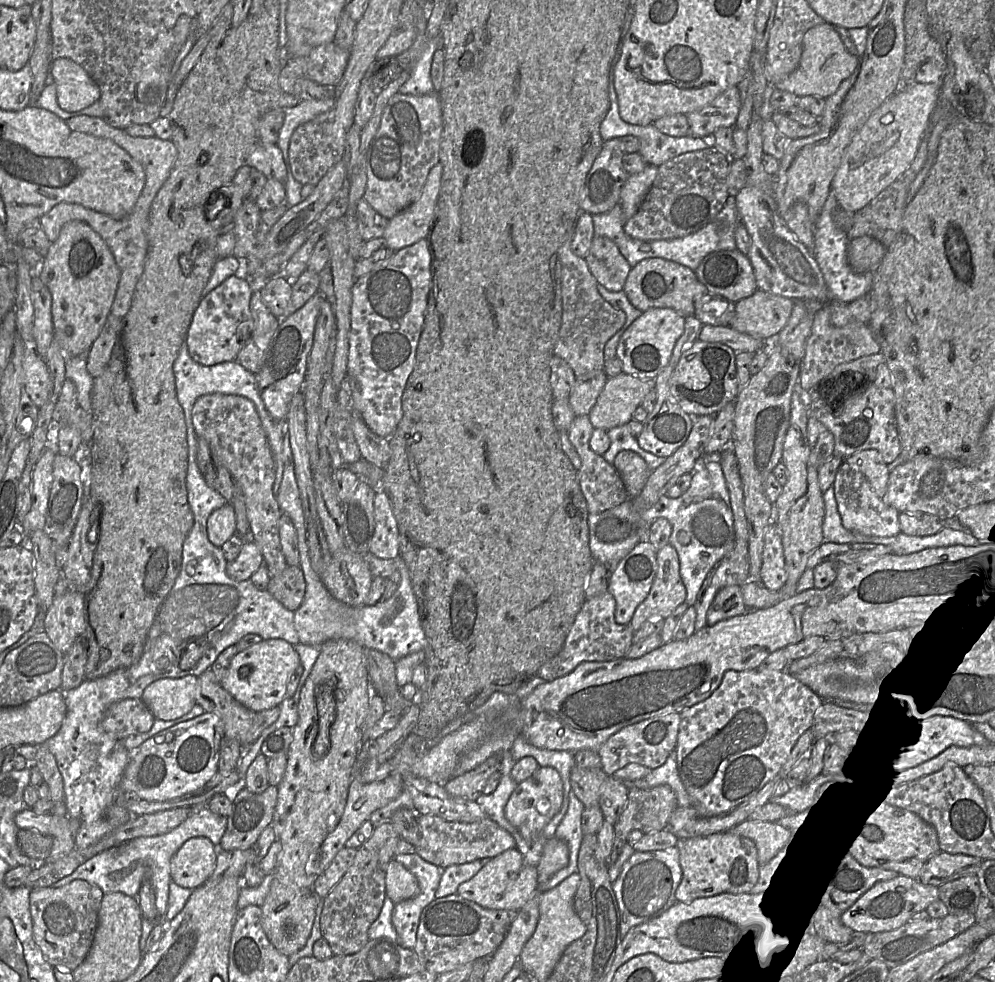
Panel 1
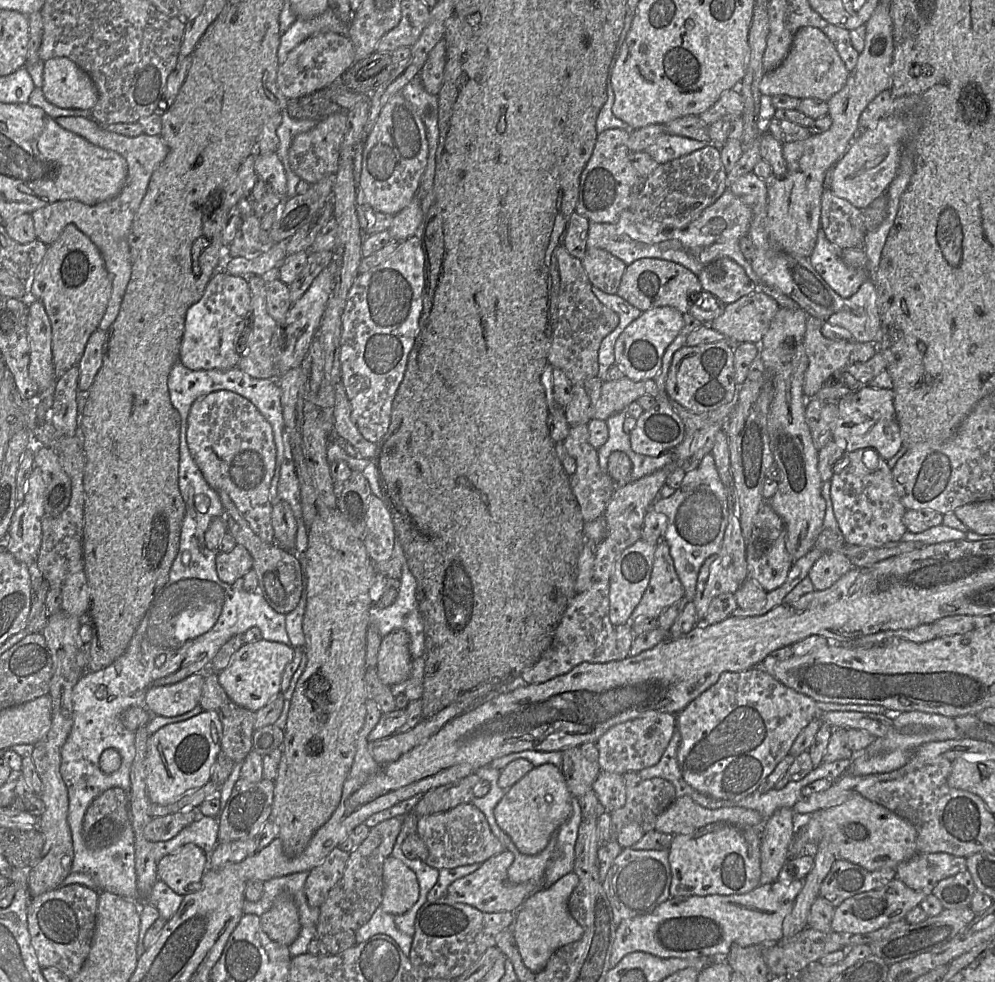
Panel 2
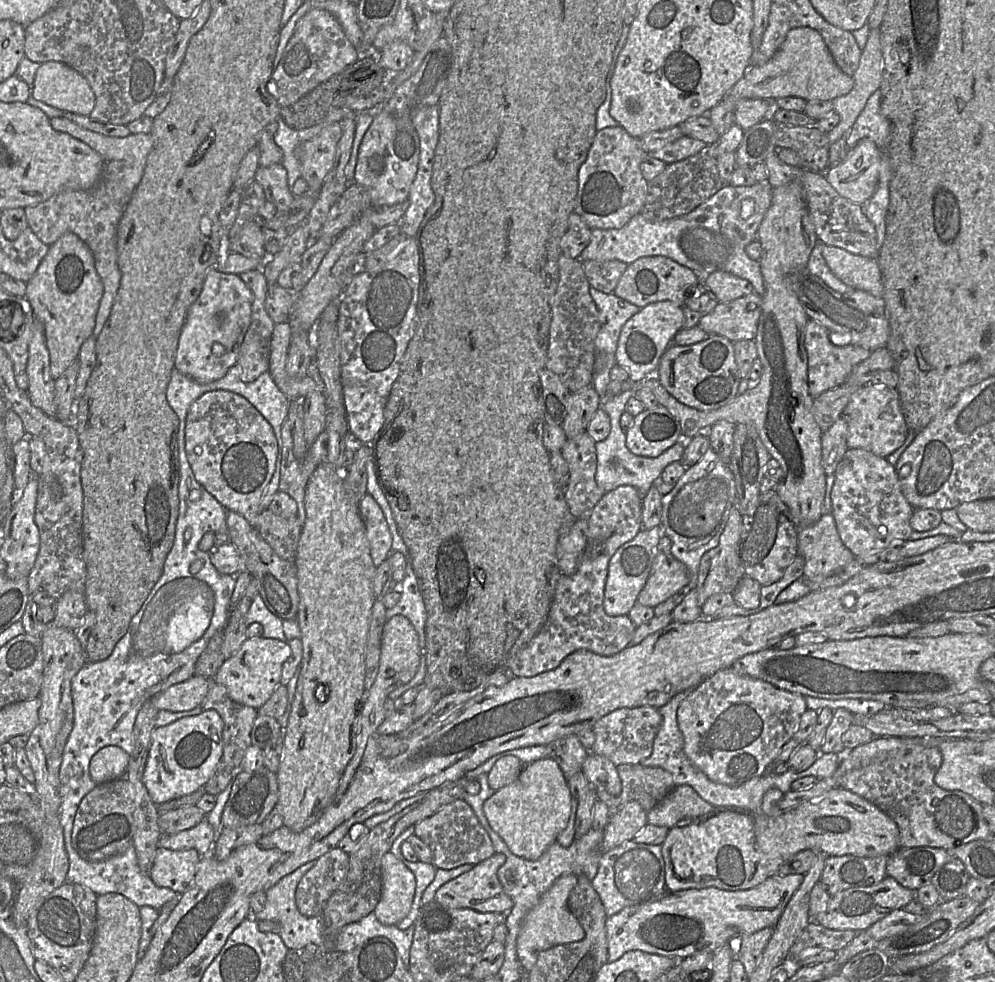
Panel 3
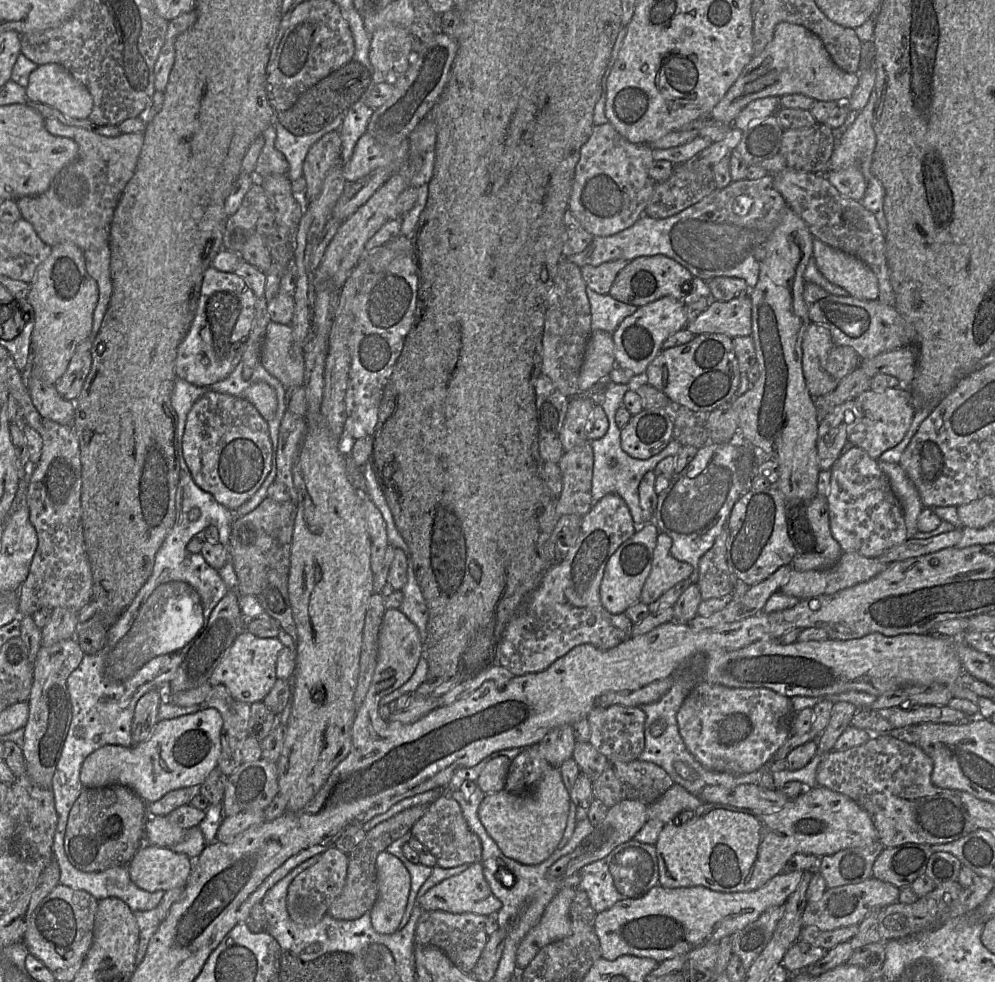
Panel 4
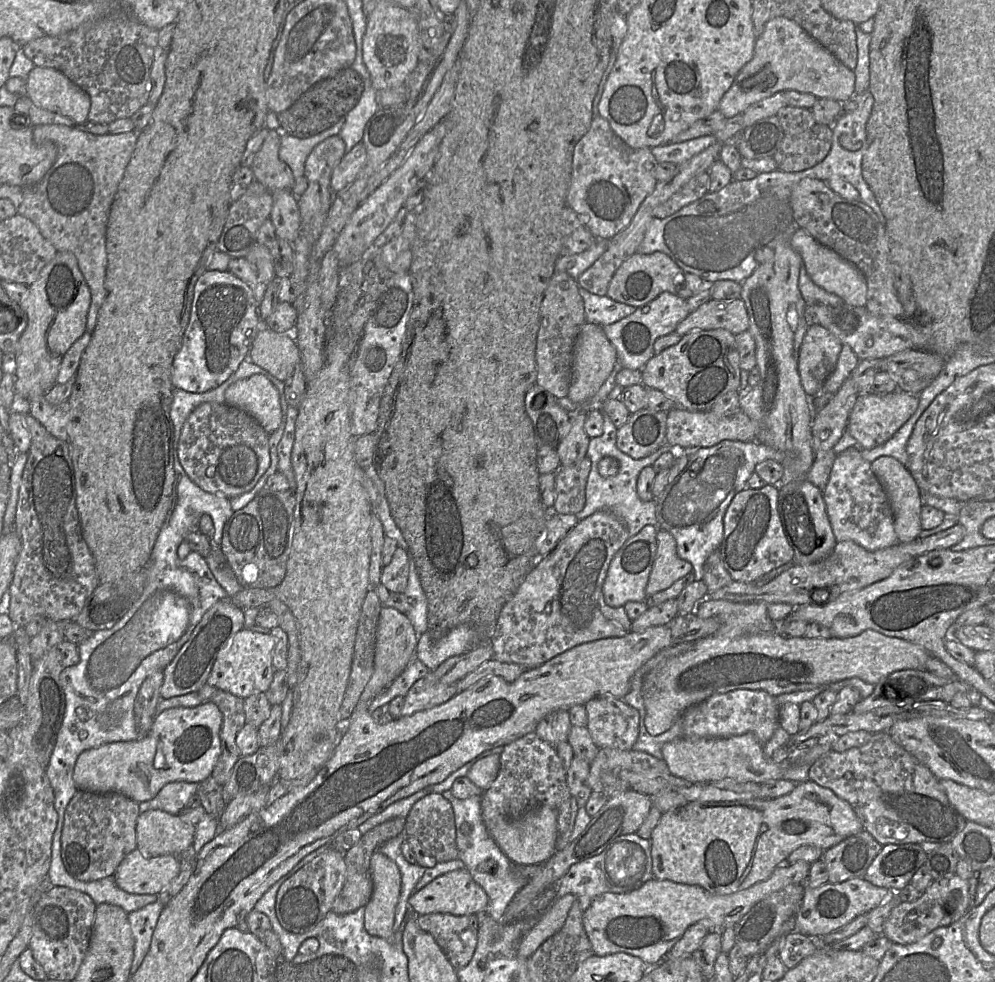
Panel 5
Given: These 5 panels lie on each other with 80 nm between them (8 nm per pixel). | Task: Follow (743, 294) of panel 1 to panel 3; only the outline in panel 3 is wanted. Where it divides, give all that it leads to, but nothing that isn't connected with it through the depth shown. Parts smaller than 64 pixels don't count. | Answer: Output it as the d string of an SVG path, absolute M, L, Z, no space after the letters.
M725 271L712 272L701 282L719 302L730 302L754 292L754 288L748 280Z

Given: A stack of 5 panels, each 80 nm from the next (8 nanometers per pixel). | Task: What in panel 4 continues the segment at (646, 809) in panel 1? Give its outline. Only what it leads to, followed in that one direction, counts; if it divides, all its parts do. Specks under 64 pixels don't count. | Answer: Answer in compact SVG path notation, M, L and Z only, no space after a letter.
M640 759L630 762L608 760L606 769L591 783L594 799L602 801L608 808L624 799L638 800L649 806L673 784L673 779L662 767Z

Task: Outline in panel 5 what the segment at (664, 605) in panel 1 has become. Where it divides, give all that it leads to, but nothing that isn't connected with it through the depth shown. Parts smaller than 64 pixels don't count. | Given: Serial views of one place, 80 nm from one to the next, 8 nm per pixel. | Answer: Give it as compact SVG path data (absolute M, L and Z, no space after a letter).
M658 529L656 557L646 586L647 598L669 588L692 571L692 564L678 556L674 537Z

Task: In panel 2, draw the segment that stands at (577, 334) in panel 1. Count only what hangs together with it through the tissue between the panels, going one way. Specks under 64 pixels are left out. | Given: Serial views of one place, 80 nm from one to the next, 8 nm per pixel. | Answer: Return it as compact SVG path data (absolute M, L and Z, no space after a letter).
M562 244L557 250L560 292L557 322L548 363L561 369L573 385L598 375L598 352L603 339L619 324L616 312L603 305L592 291L582 259L572 256Z

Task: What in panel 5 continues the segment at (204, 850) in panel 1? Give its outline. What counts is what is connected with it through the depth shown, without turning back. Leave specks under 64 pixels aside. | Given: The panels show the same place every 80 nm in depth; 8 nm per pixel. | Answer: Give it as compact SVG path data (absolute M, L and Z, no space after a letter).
M136 848L123 859L113 876L118 887L128 893L158 895L178 876L181 865L179 856L150 857L144 855Z

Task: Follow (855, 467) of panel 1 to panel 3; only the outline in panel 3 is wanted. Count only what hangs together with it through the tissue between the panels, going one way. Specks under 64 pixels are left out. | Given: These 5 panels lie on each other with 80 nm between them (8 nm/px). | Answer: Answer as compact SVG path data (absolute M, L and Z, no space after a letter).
M846 450L835 469L830 497L838 535L855 557L875 553L896 541L908 540L913 532L910 519L914 508L901 492L894 466L869 450Z

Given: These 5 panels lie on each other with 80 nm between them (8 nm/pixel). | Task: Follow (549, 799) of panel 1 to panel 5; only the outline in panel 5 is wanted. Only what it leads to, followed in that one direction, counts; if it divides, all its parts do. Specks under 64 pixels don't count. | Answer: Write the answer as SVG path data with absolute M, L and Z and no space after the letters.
M547 805L537 807L516 820L510 820L507 816L496 816L486 827L505 855L516 864L543 864L556 853L557 814Z

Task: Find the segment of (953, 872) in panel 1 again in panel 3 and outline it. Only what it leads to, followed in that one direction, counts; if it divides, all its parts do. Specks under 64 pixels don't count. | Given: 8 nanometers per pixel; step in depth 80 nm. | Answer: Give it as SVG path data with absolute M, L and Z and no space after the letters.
M899 848L887 857L886 873L905 888L916 891L931 883L933 875L953 858L942 848Z

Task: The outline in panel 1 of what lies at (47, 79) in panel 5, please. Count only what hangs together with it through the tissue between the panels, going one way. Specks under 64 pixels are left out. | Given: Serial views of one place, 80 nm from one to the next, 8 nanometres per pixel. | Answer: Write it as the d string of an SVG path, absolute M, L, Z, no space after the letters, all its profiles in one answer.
M69 58L53 59L49 74L56 87L57 103L66 112L78 112L100 99L101 92L95 81Z

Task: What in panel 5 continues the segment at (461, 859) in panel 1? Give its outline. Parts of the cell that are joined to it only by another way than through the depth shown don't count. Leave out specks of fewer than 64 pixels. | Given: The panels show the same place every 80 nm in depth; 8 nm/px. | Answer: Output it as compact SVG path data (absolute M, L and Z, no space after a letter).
M430 793L413 804L404 834L418 839L438 863L458 859L453 808L440 793Z

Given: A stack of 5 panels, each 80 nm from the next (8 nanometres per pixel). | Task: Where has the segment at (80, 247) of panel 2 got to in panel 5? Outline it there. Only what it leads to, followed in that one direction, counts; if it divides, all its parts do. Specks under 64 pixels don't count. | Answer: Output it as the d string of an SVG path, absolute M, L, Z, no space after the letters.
M67 251L57 252L55 257L40 271L38 278L28 286L28 296L20 303L20 308L26 315L26 328L19 339L15 356L8 359L14 376L15 392L20 400L27 403L37 399L56 384L65 354L86 331L90 301L90 290L78 267L77 259Z

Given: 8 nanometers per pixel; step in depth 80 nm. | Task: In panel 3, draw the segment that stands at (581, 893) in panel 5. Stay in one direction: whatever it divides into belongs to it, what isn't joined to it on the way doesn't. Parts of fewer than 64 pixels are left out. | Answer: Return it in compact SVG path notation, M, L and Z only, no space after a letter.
M634 840L621 844L601 856L598 872L591 883L599 894L608 917L625 907L650 902L666 889L661 846L637 843Z

